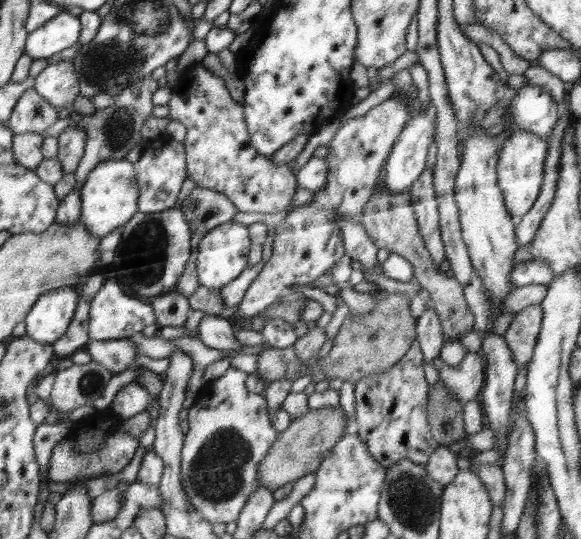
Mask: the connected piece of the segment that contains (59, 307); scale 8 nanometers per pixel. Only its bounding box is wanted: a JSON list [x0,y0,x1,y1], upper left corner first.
[25,289,78,344]

